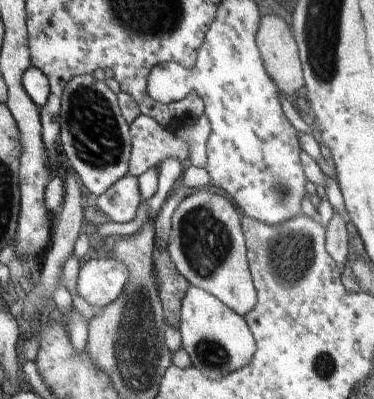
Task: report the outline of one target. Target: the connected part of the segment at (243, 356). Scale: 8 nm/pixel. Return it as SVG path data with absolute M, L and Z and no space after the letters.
M193 285L187 287L181 301L181 319L177 329L181 333L181 347L191 359L191 367L199 369L211 381L219 381L229 373L247 367L255 355L255 339L243 317L233 313L211 293Z

